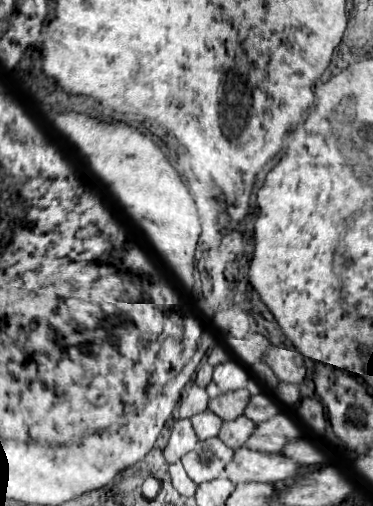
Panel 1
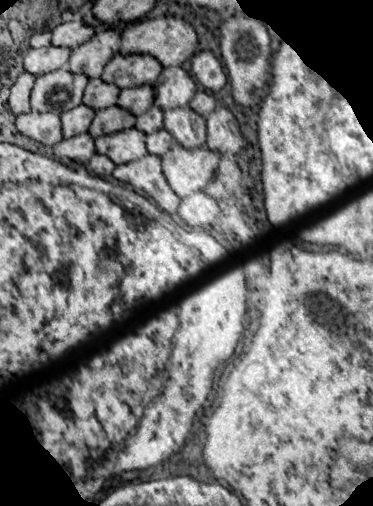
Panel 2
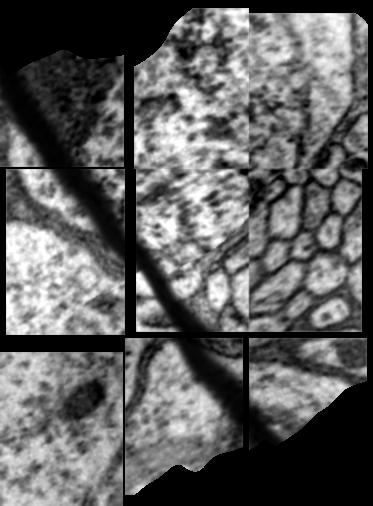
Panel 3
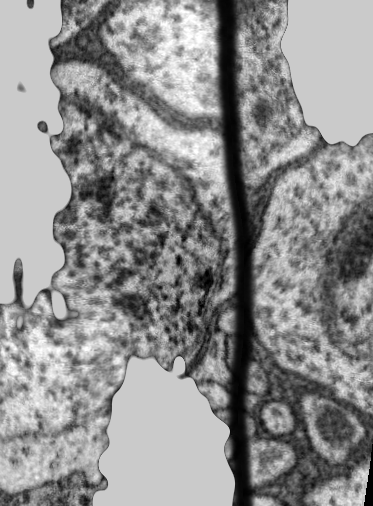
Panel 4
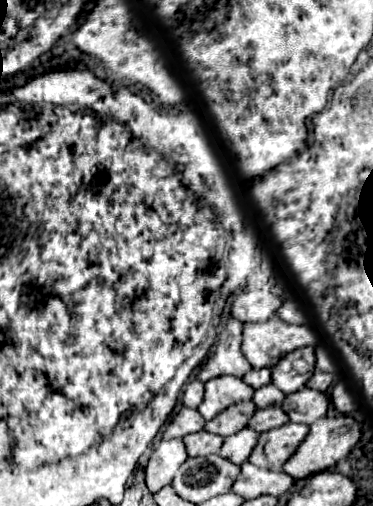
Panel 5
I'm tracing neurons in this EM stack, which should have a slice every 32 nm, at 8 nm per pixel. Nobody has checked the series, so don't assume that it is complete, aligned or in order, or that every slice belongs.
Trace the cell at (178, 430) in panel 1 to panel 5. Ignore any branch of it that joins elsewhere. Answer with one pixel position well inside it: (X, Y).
(169, 456)

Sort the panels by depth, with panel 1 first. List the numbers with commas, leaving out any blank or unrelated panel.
1, 2, 3, 4, 5

